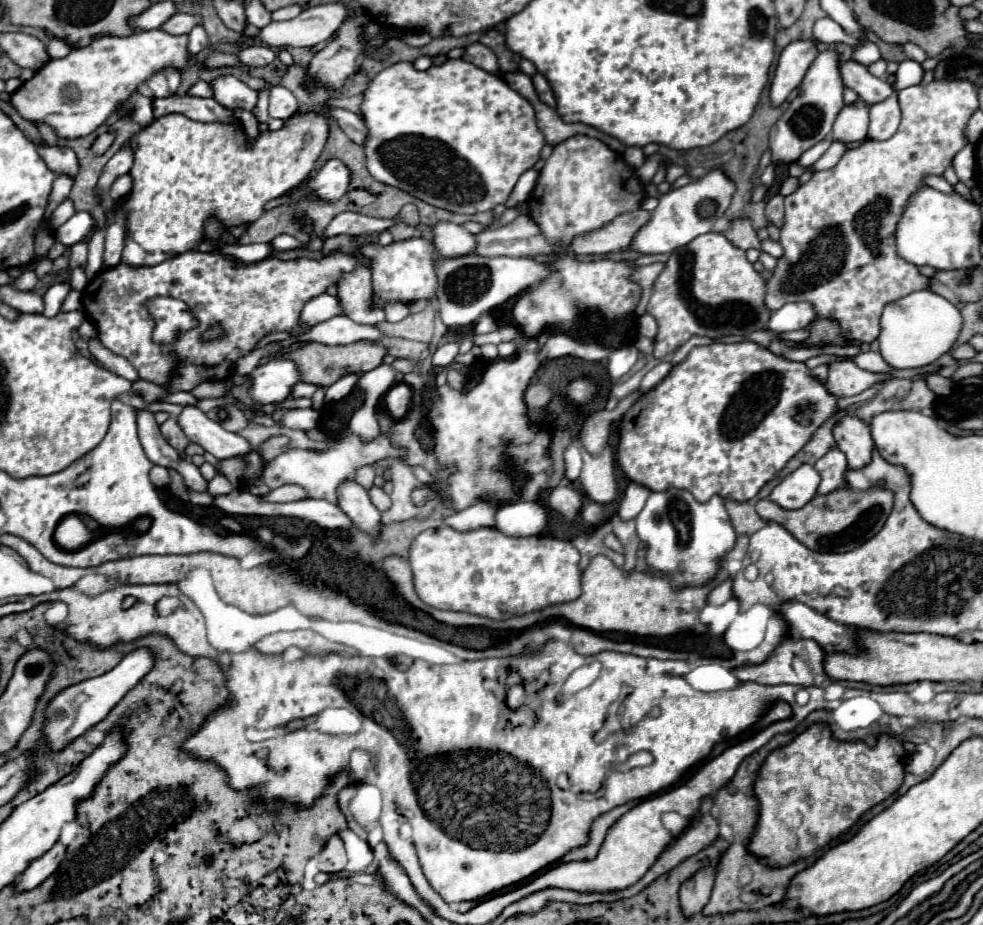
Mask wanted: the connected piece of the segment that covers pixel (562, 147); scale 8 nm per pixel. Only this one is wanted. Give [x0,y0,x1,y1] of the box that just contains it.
[531,135,645,243]

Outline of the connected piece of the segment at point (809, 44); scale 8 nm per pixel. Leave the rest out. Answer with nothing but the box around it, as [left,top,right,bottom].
[771,39,817,107]

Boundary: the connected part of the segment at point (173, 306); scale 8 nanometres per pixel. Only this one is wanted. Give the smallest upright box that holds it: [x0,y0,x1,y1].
[147,297,195,343]

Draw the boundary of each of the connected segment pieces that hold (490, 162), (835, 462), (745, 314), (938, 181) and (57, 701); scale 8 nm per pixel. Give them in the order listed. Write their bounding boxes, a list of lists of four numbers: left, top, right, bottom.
[[361,59,545,215],[815,447,847,495],[647,231,771,359],[924,176,954,193],[43,647,157,751]]

